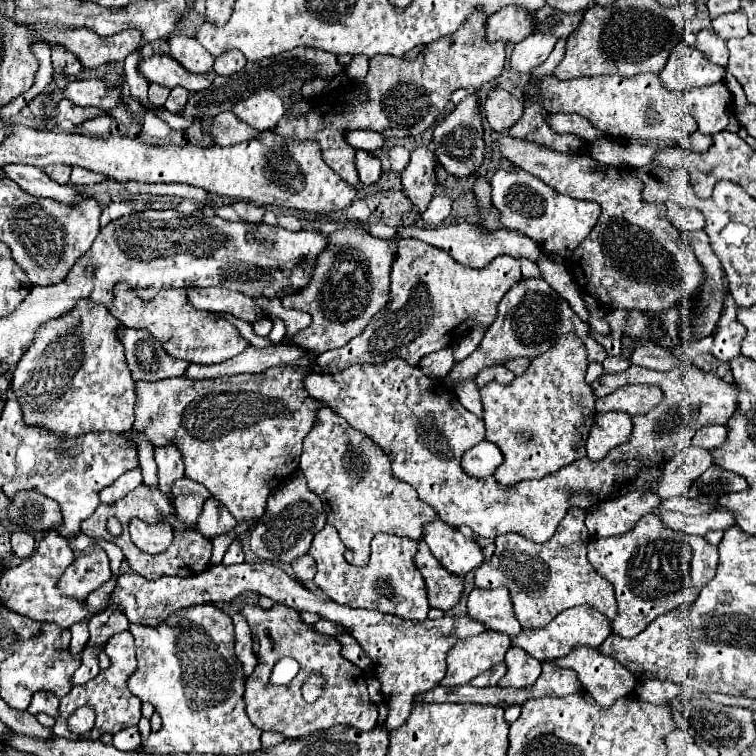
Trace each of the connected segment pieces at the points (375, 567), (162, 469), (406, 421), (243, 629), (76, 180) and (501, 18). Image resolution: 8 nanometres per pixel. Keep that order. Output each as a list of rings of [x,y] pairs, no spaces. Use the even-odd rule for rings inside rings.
[[[326,525],[322,531],[314,535],[310,555],[316,559],[318,571],[314,577],[314,585],[322,589],[332,601],[348,607],[364,607],[376,609],[382,613],[390,613],[402,619],[420,619],[428,617],[430,605],[426,599],[426,585],[422,575],[414,567],[414,549],[418,547],[416,541],[400,539],[394,535],[376,535],[372,539],[372,553],[370,565],[366,567],[352,567],[344,559],[344,547],[338,537],[338,531],[332,525]]]
[[[170,443],[170,445],[164,445],[164,447],[156,447],[154,457],[156,457],[156,463],[158,463],[160,491],[172,501],[172,497],[170,497],[170,481],[176,481],[178,477],[184,477],[182,453],[174,443]]]
[[[390,359],[390,361],[382,361],[382,363],[356,363],[336,375],[310,373],[306,377],[304,385],[312,397],[322,399],[332,411],[342,415],[354,429],[362,431],[376,445],[380,445],[392,461],[392,475],[396,479],[412,485],[416,489],[418,497],[436,509],[438,519],[446,521],[452,527],[466,525],[480,537],[498,537],[504,533],[518,533],[534,543],[546,543],[554,535],[558,523],[572,509],[570,497],[574,493],[586,493],[586,495],[596,497],[598,503],[604,503],[610,499],[618,499],[630,491],[642,489],[646,483],[650,483],[662,475],[664,465],[690,445],[694,433],[700,427],[716,425],[716,423],[724,425],[732,417],[734,405],[736,405],[734,383],[722,381],[712,373],[700,371],[698,367],[676,367],[672,371],[660,373],[654,369],[630,365],[626,371],[620,371],[620,373],[608,373],[608,375],[604,373],[590,385],[596,399],[602,399],[602,397],[614,393],[622,385],[656,385],[662,389],[664,399],[652,411],[648,411],[644,415],[634,415],[632,417],[634,427],[632,427],[630,439],[624,445],[614,447],[604,459],[592,461],[588,457],[582,457],[582,459],[576,459],[574,463],[570,463],[570,465],[566,465],[566,467],[558,469],[556,473],[546,475],[542,479],[532,479],[532,481],[526,479],[526,481],[514,483],[514,485],[500,485],[500,483],[496,483],[494,477],[474,479],[462,471],[460,459],[462,459],[464,451],[484,439],[482,419],[476,417],[474,413],[470,413],[466,407],[462,407],[456,393],[444,381],[430,379],[428,375],[422,373],[422,369],[418,369],[418,365],[408,365],[402,359]]]
[[[238,613],[232,617],[234,621],[234,629],[236,629],[236,657],[242,663],[242,671],[246,677],[250,677],[250,673],[256,667],[256,655],[252,651],[252,635],[250,635],[250,627],[246,625],[246,619]]]
[[[74,167],[72,175],[70,175],[70,183],[74,183],[74,185],[96,185],[102,181],[106,181],[106,175],[94,173],[94,171],[84,169],[84,167]]]
[[[508,5],[494,15],[490,15],[486,25],[486,37],[490,43],[494,41],[506,41],[506,43],[518,43],[524,37],[528,37],[534,29],[532,15],[522,9]]]

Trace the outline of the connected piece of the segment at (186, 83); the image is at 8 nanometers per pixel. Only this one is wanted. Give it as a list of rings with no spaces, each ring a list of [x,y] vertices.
[[[154,55],[150,59],[142,59],[140,71],[152,83],[158,83],[158,85],[164,85],[170,89],[184,87],[188,91],[202,91],[202,89],[210,87],[210,83],[216,77],[216,71],[194,75],[194,73],[182,69],[182,65],[178,65],[178,61],[174,61],[168,55]]]

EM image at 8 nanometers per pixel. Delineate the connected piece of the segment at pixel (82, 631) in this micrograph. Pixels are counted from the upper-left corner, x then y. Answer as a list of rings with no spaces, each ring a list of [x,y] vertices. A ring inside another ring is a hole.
[[[72,625],[70,631],[72,631],[72,643],[70,643],[72,653],[82,653],[84,643],[88,639],[88,625]]]

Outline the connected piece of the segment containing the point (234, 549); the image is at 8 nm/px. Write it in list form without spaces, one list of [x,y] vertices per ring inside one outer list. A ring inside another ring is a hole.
[[[232,543],[230,549],[226,551],[224,559],[222,559],[222,565],[234,565],[234,563],[242,563],[244,561],[244,551],[238,543]]]

